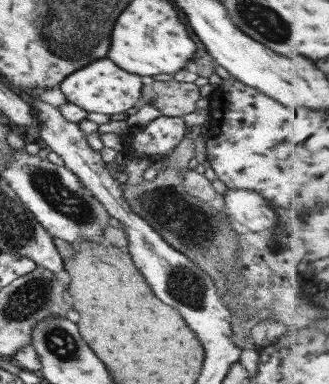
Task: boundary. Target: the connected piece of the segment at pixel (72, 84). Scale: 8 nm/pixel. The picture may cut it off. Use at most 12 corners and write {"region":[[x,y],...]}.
{"region":[[110,59],[68,75],[62,93],[90,113],[141,104],[142,77]]}

